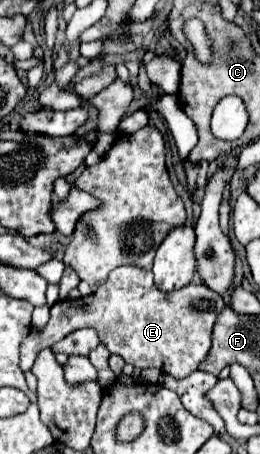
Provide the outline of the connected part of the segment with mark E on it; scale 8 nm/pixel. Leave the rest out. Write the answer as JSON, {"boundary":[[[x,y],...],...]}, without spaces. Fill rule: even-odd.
{"boundary":[[[122,265],[118,269],[114,269],[108,277],[108,281],[104,285],[98,287],[96,293],[88,295],[88,297],[80,297],[80,299],[68,299],[68,301],[58,301],[52,309],[50,309],[50,321],[48,325],[38,331],[32,329],[32,333],[22,341],[22,349],[20,349],[20,369],[26,373],[32,369],[34,359],[38,355],[40,349],[54,345],[56,341],[64,339],[68,333],[82,329],[82,327],[90,327],[98,331],[98,337],[102,341],[102,345],[110,351],[120,355],[126,363],[132,363],[138,369],[146,369],[146,367],[156,367],[176,379],[182,379],[186,375],[190,375],[192,371],[198,369],[198,363],[204,361],[206,353],[210,351],[210,335],[212,335],[212,325],[216,321],[216,317],[220,315],[220,311],[226,307],[226,303],[222,305],[222,295],[212,291],[210,287],[204,287],[204,283],[190,283],[180,291],[172,291],[172,293],[164,293],[160,289],[154,287],[154,277],[152,271],[140,269],[136,265]]]}

